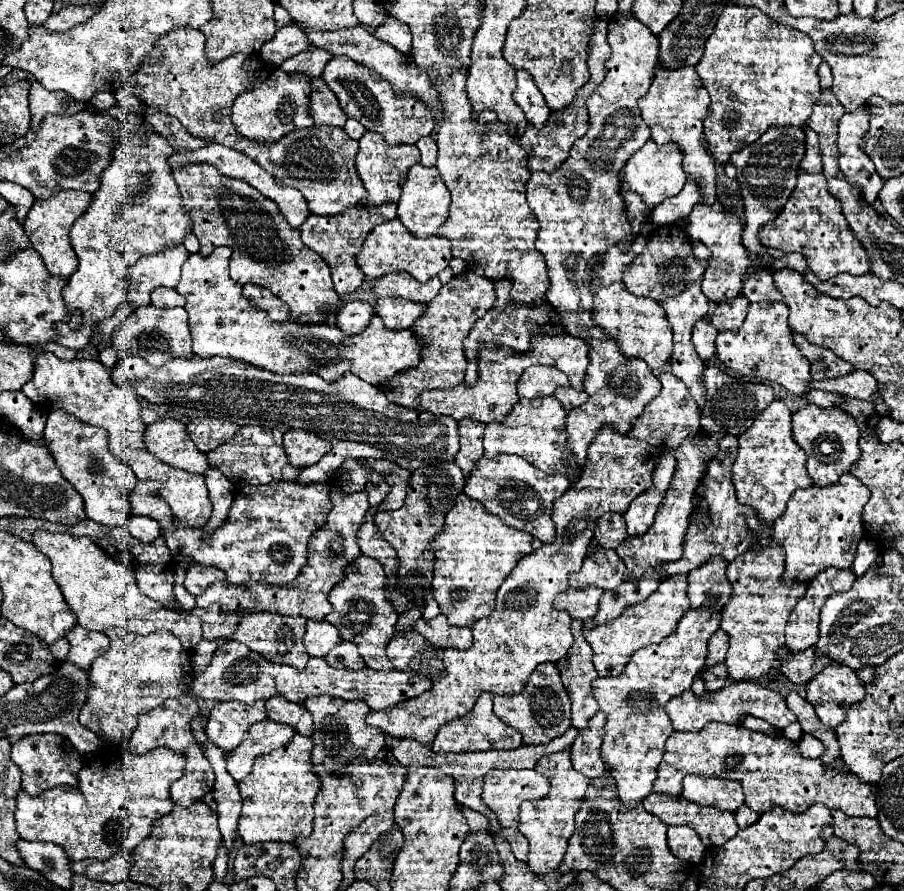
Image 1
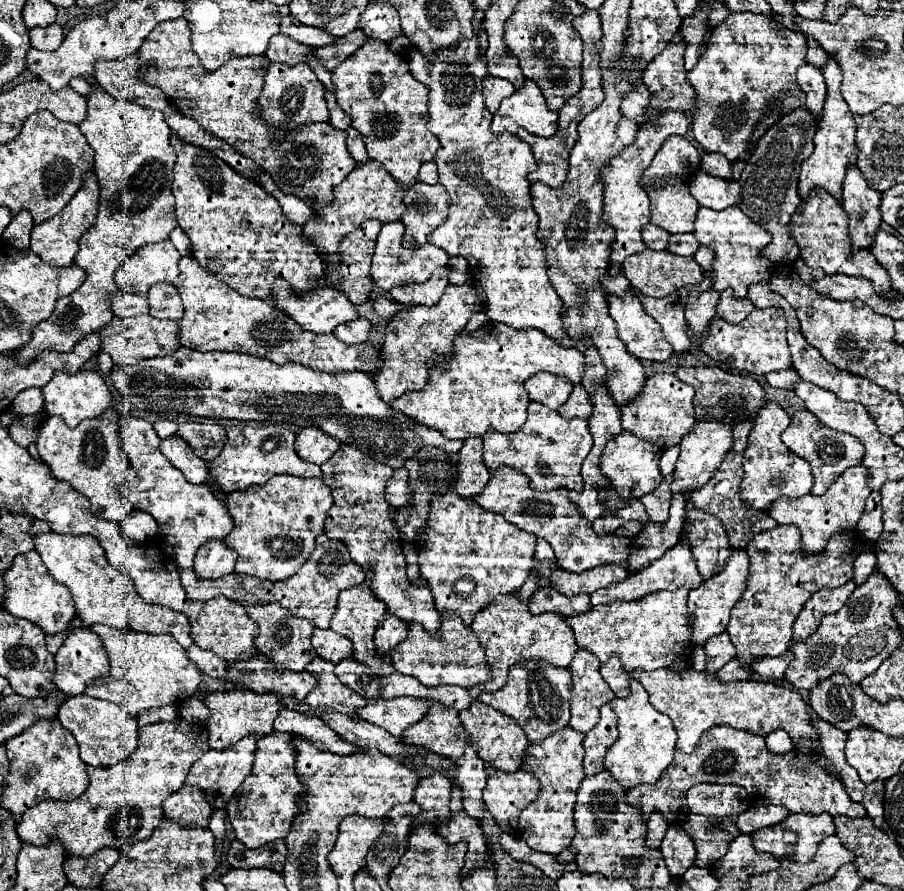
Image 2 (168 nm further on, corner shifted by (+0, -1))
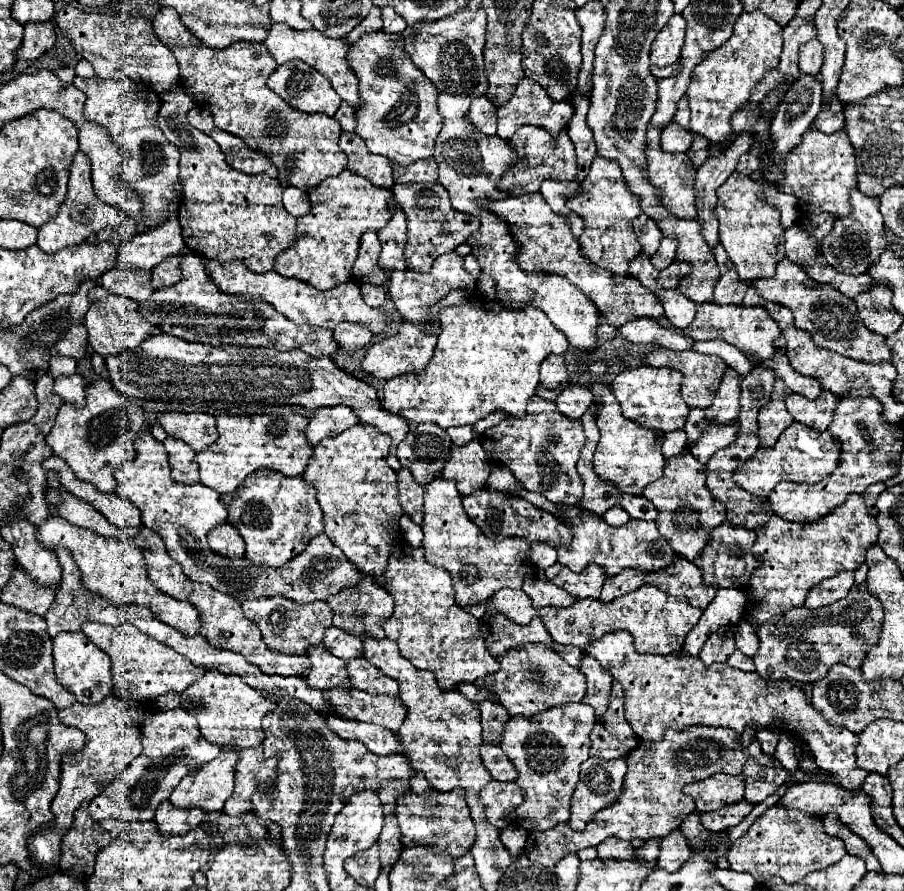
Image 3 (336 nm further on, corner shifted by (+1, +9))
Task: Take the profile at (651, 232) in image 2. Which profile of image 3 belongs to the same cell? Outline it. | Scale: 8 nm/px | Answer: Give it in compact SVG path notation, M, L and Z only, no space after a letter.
M640 214L640 216L634 220L632 228L634 228L634 232L636 232L636 236L638 236L640 244L642 244L642 250L644 250L648 256L652 256L652 254L658 250L660 240L662 240L662 230L658 228L658 224L654 224L654 220L652 220L650 216Z

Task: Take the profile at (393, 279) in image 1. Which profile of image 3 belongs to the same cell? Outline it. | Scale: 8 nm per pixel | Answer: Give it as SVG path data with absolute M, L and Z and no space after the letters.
M450 252L450 254L442 254L434 260L434 266L430 272L414 272L414 270L394 270L390 274L390 280L388 280L388 292L390 292L390 298L396 306L396 310L406 318L406 320L412 320L416 324L426 324L430 320L430 314L426 312L428 306L436 304L438 300L442 300L450 290L456 290L456 288L468 288L468 290L474 290L476 288L476 280L462 268L462 256Z

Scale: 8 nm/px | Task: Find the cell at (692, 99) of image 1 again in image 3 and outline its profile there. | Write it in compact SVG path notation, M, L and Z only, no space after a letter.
M674 14L670 22L658 32L656 40L652 42L650 62L654 66L668 66L680 58L680 50L684 44L686 20L682 14Z

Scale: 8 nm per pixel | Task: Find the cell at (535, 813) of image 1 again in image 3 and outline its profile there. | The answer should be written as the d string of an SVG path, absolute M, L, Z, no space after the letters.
M576 702L550 708L540 716L512 716L504 726L502 750L518 770L518 784L524 788L524 802L516 808L518 824L528 832L544 832L570 818L570 798L578 784L578 770L588 760L590 732L596 724L594 708Z

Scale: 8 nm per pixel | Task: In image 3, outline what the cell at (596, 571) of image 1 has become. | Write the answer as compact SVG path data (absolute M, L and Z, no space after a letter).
M556 562L554 566L546 568L546 578L550 582L554 582L556 586L564 588L566 592L570 592L572 596L582 600L582 598L598 598L600 596L600 588L604 584L606 572L598 564L588 564L584 568L584 572L576 574L568 566Z

